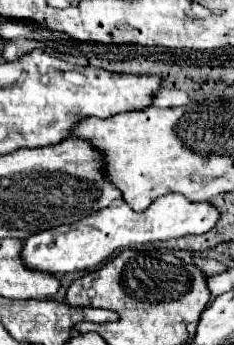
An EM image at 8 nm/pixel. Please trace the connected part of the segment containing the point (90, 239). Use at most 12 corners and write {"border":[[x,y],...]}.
{"border":[[174,193],[28,237],[22,261],[92,271],[120,249],[206,233],[218,211]]}

